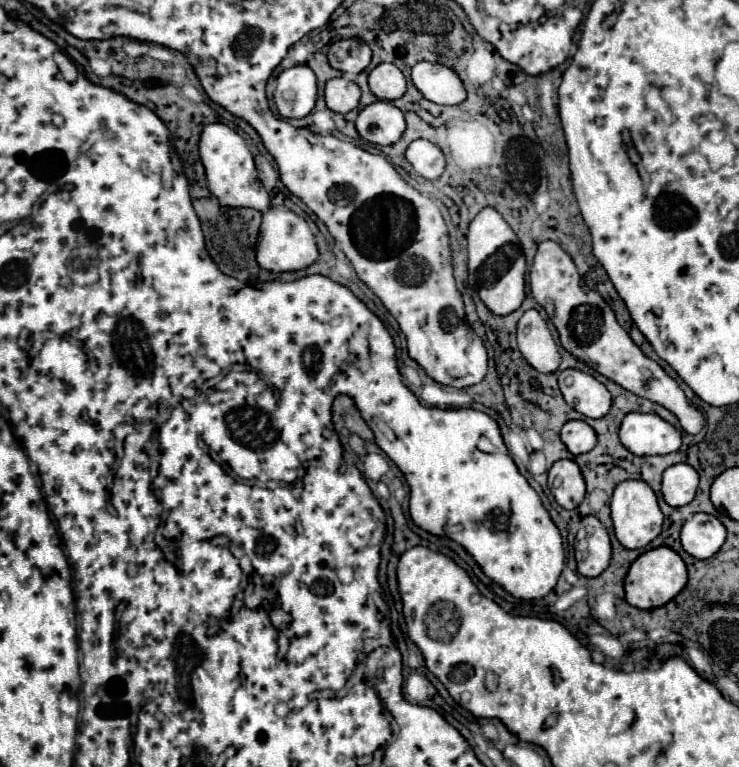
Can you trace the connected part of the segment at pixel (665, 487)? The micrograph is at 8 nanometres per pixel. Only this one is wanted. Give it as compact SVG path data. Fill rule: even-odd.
M674 464L666 468L662 478L662 494L670 506L686 506L694 500L698 488L698 472L690 464Z

